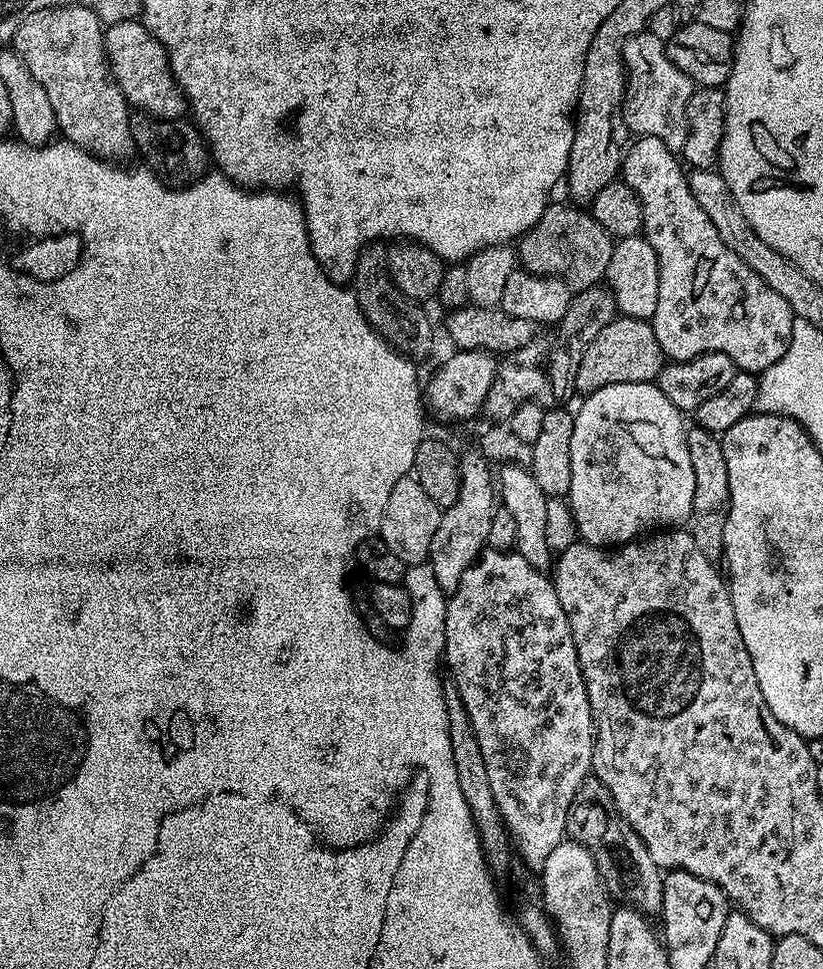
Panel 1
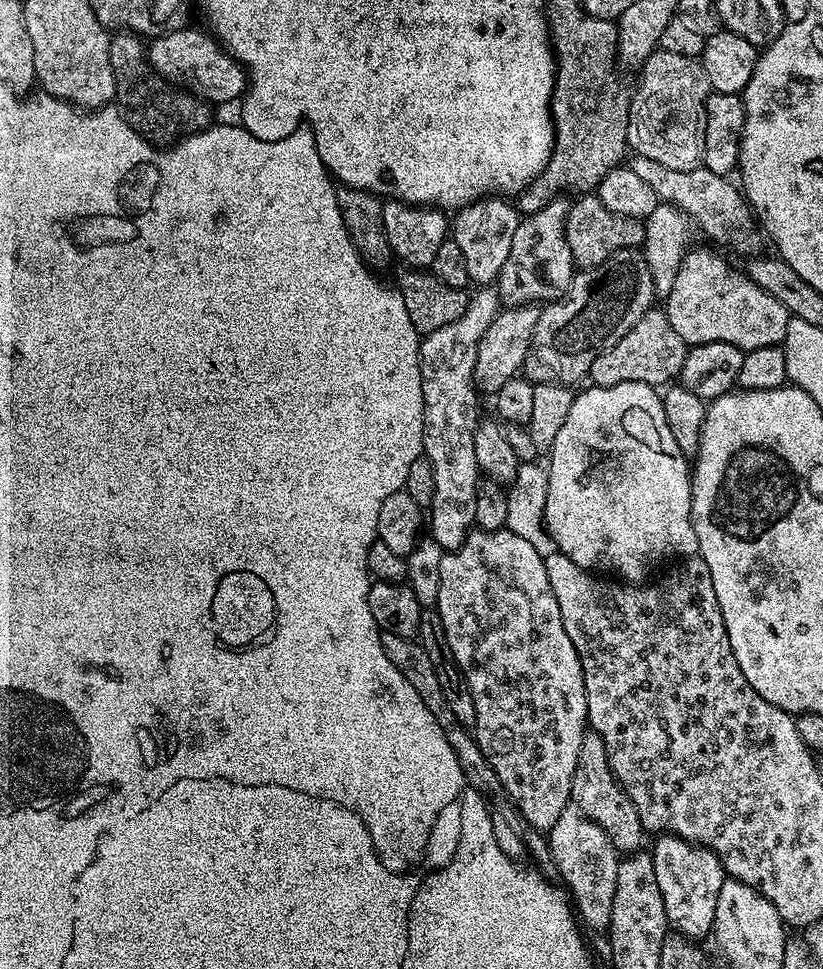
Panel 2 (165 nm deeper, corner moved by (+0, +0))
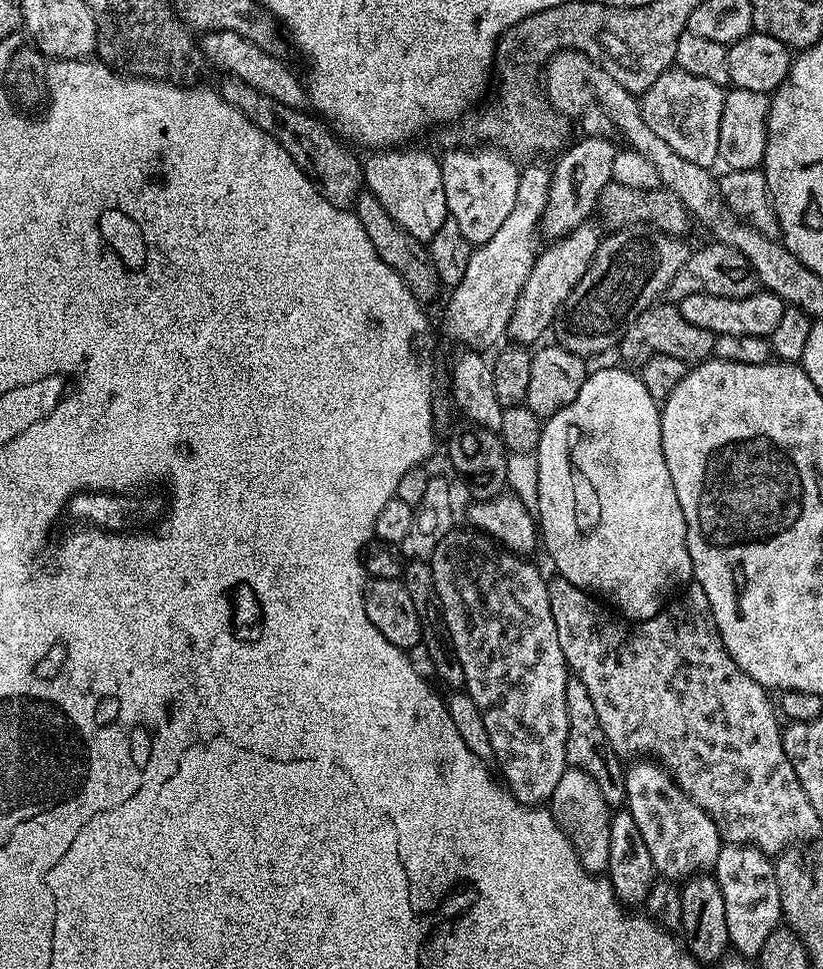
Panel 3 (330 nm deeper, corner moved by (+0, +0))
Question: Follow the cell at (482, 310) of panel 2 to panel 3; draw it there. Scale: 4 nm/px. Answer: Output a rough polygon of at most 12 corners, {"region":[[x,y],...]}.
{"region":[[521,171],[514,210],[473,247],[444,328],[495,349],[538,255],[552,173]]}

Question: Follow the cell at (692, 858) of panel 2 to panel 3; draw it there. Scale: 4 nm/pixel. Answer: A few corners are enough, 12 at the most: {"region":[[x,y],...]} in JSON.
{"region":[[647,758],[624,773],[626,810],[661,877],[715,869],[710,814]]}

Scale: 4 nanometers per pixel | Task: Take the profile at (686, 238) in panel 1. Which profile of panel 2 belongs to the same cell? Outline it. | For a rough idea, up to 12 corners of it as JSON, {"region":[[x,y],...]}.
{"region":[[693,247],[666,297],[684,343],[783,345],[790,313]]}

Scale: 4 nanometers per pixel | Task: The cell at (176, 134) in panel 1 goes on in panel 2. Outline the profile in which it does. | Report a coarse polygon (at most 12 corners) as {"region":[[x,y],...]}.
{"region":[[110,39],[115,103],[149,144],[213,123],[213,105],[152,69],[145,41]]}

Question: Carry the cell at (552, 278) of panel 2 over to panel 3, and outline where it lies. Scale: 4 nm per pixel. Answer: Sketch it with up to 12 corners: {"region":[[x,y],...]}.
{"region":[[584,136],[559,153],[539,231],[568,236],[597,211],[617,145]]}

